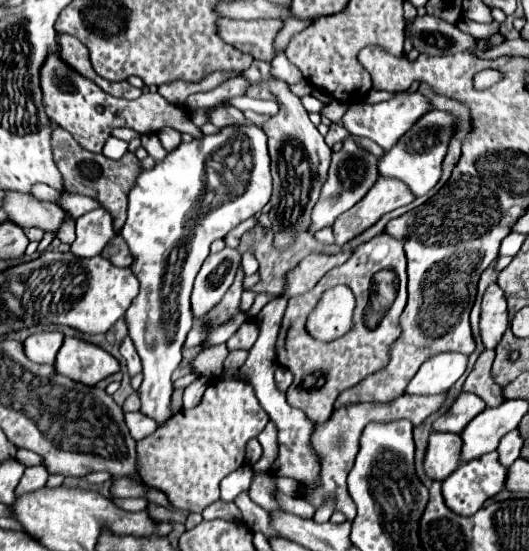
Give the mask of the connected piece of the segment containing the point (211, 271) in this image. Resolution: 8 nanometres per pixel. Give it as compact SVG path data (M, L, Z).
M225 248L219 254L209 254L193 284L191 292L193 318L203 318L221 302L223 294L233 284L239 262L241 254L233 248Z

